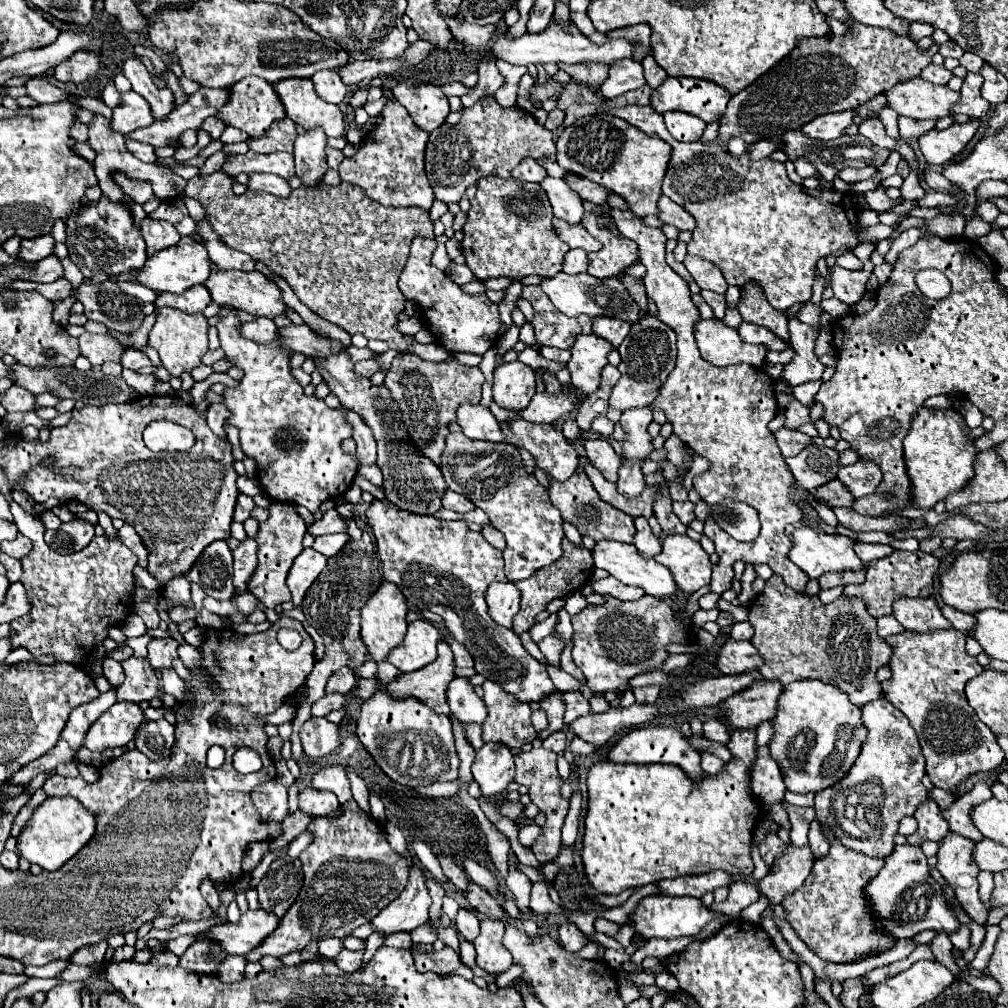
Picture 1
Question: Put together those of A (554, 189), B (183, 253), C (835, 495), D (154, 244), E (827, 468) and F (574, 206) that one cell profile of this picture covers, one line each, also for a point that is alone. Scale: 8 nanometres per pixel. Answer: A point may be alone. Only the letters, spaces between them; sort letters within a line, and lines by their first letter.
A F
B
C
D
E

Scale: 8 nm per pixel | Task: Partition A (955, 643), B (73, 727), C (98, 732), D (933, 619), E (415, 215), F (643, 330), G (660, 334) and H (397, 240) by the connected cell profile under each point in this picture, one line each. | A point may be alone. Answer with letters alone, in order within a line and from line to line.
A
B
C
D
E H
F G

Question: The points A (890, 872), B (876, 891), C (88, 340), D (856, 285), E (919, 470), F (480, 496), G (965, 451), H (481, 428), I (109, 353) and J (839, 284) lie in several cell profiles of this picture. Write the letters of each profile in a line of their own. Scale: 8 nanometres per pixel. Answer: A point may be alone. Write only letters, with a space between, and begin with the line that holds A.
A B
C I
D J
E G
F
H

